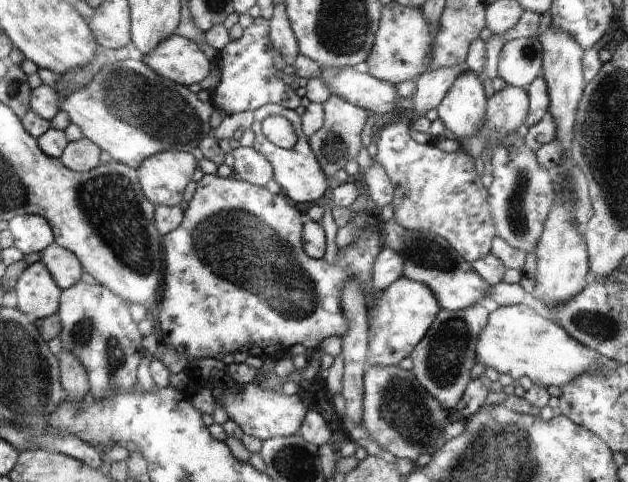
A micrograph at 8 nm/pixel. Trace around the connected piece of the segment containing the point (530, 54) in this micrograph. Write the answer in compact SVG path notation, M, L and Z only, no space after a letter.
M535 38L508 40L500 51L497 73L506 84L526 89L543 74L541 42Z

